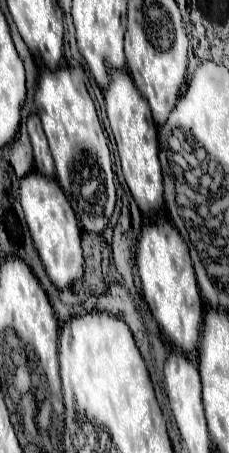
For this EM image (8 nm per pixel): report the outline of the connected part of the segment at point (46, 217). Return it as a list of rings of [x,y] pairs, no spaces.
[[[36,171],[26,175],[20,181],[20,203],[26,215],[26,223],[46,269],[46,275],[56,285],[56,289],[68,289],[84,273],[84,259],[80,247],[80,223],[62,193],[60,185],[54,179],[48,179]]]

